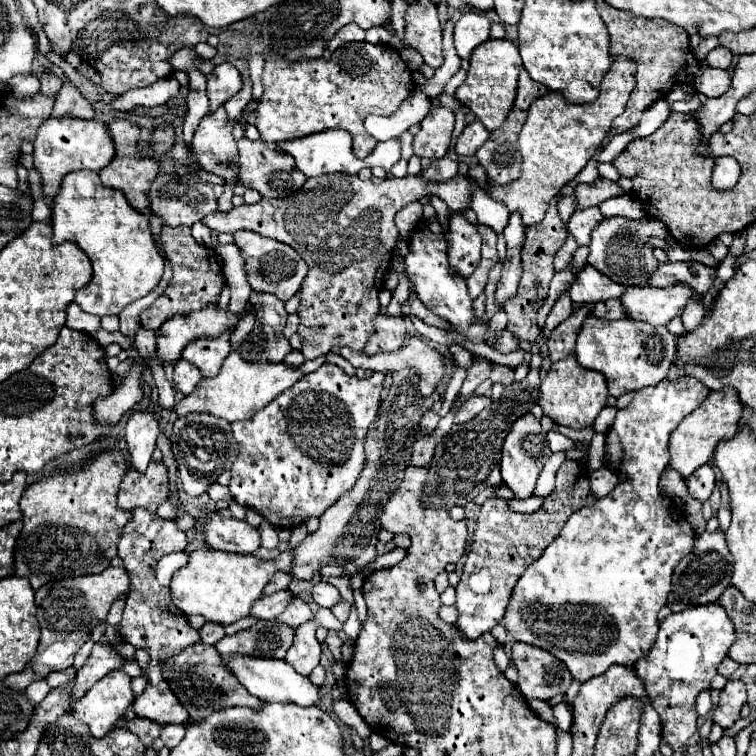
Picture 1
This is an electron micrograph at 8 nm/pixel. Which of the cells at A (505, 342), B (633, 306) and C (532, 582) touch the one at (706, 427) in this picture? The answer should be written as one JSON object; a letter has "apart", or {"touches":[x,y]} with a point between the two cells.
{"A":"apart","B":"apart","C":{"touches":[678,425]}}

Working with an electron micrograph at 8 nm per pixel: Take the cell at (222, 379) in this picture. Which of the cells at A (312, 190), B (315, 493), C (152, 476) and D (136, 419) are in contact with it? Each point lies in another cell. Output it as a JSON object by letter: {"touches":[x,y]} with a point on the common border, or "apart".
{"A":{"touches":[316,357]},"B":{"touches":[279,394]},"C":"apart","D":"apart"}

